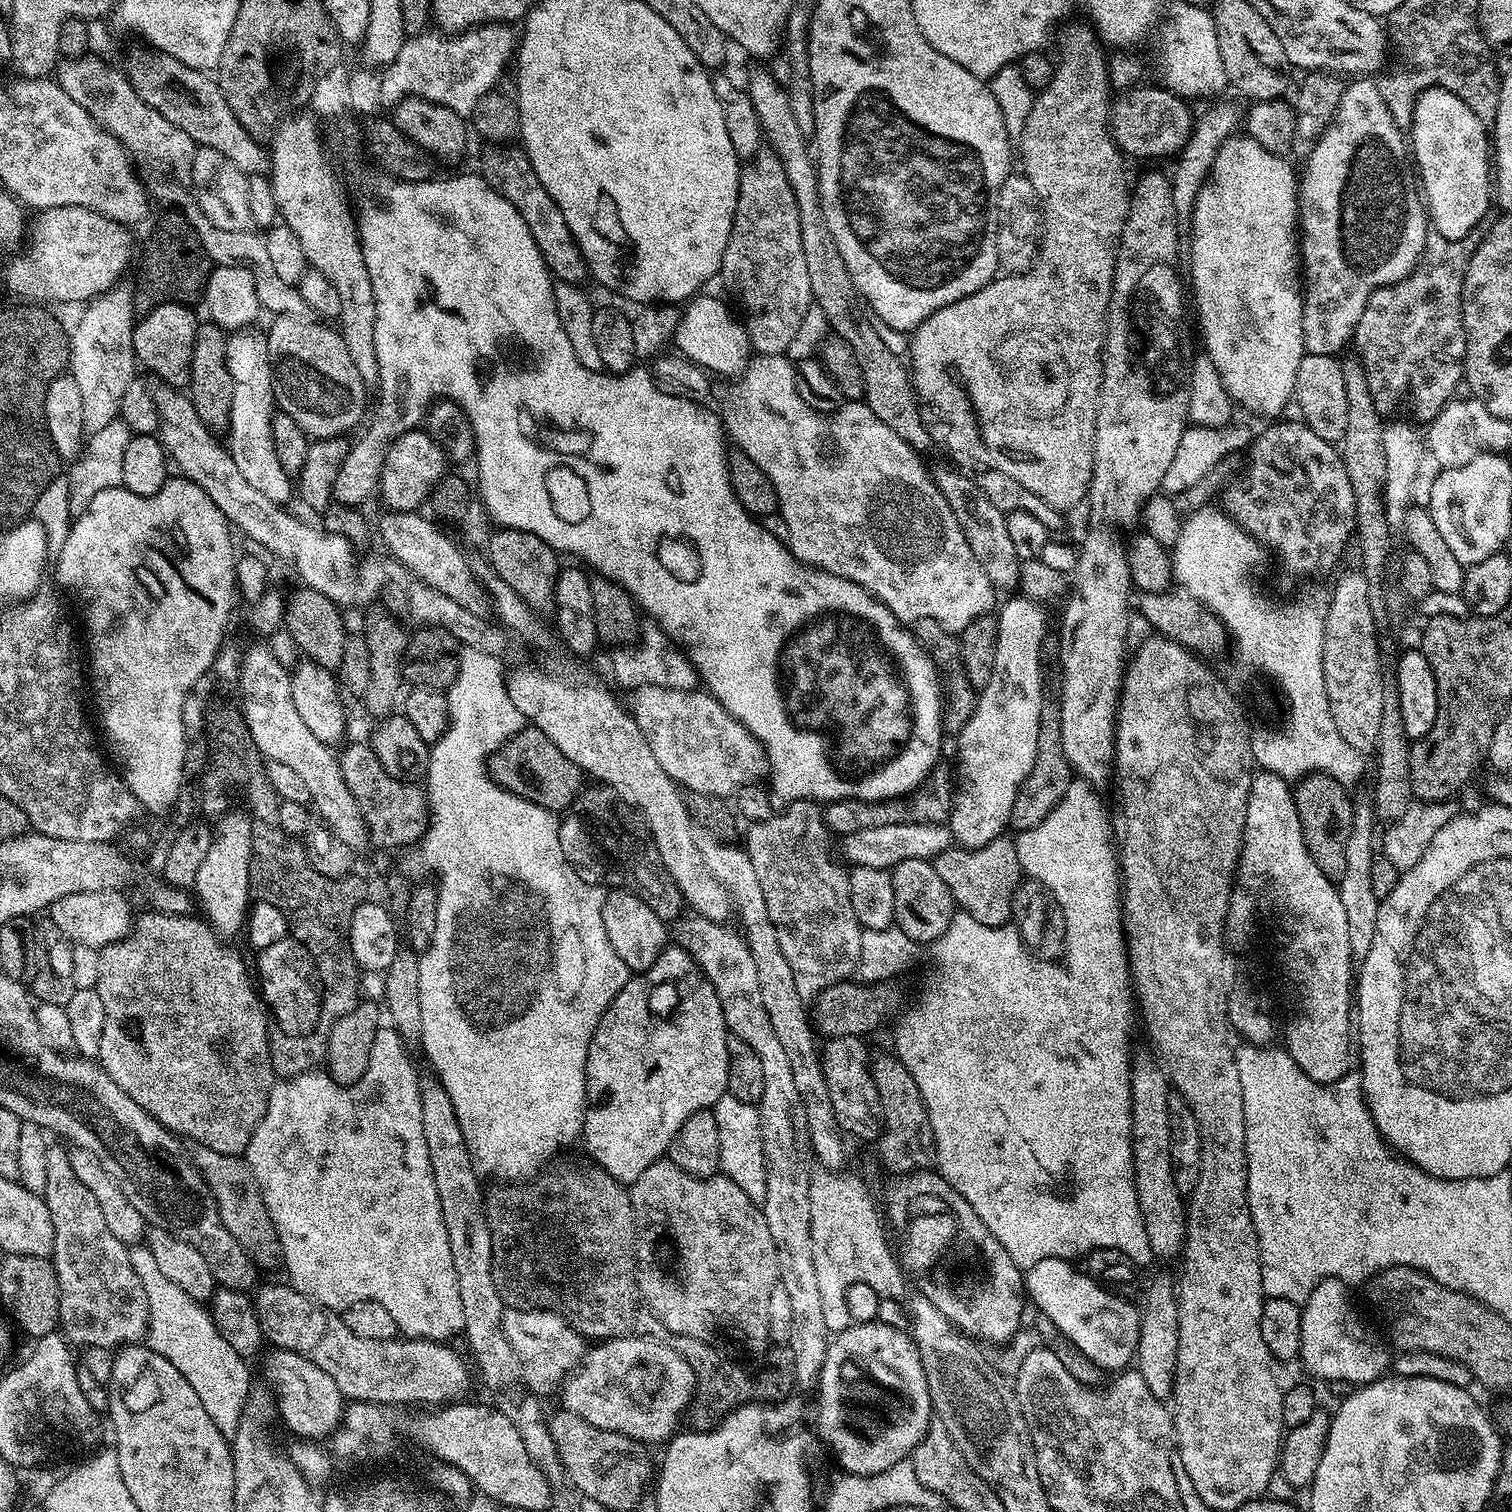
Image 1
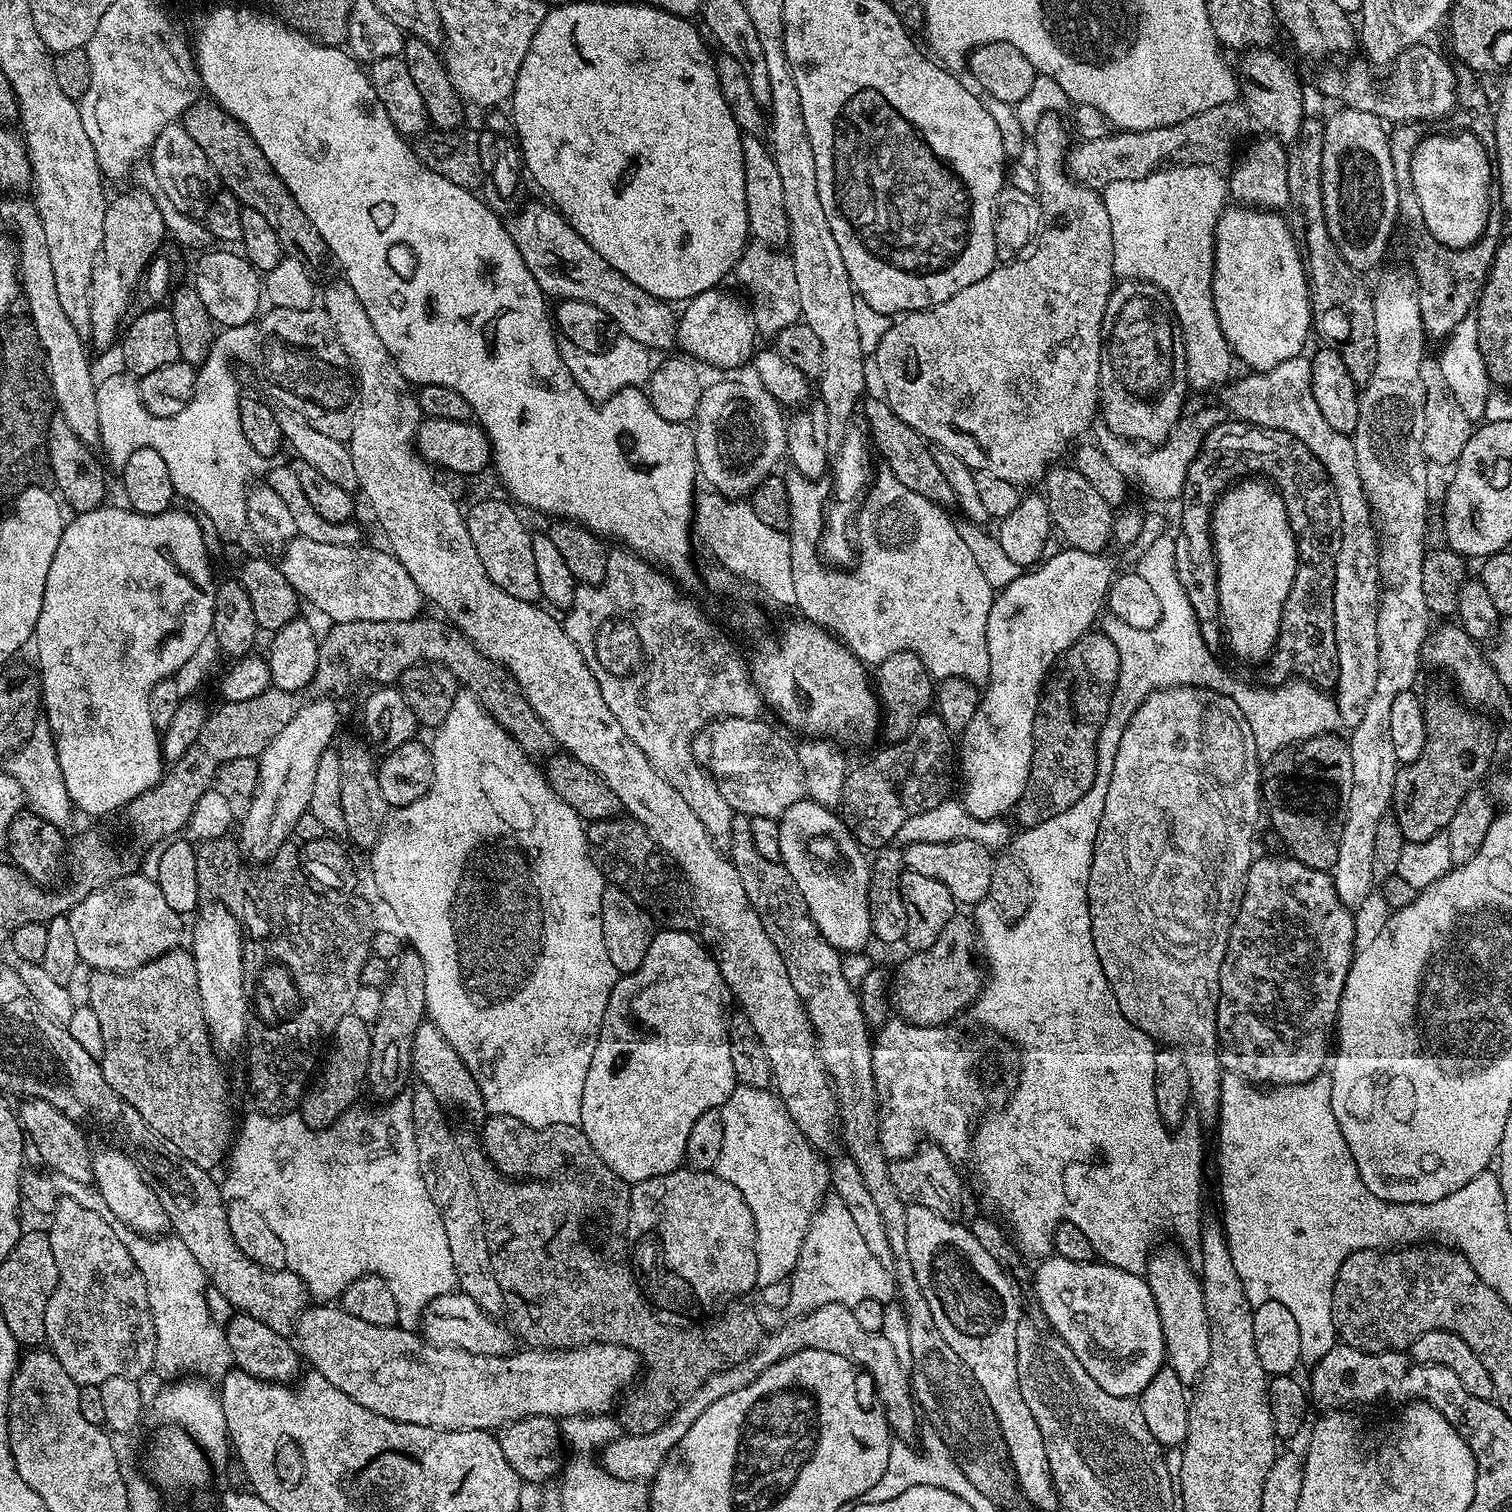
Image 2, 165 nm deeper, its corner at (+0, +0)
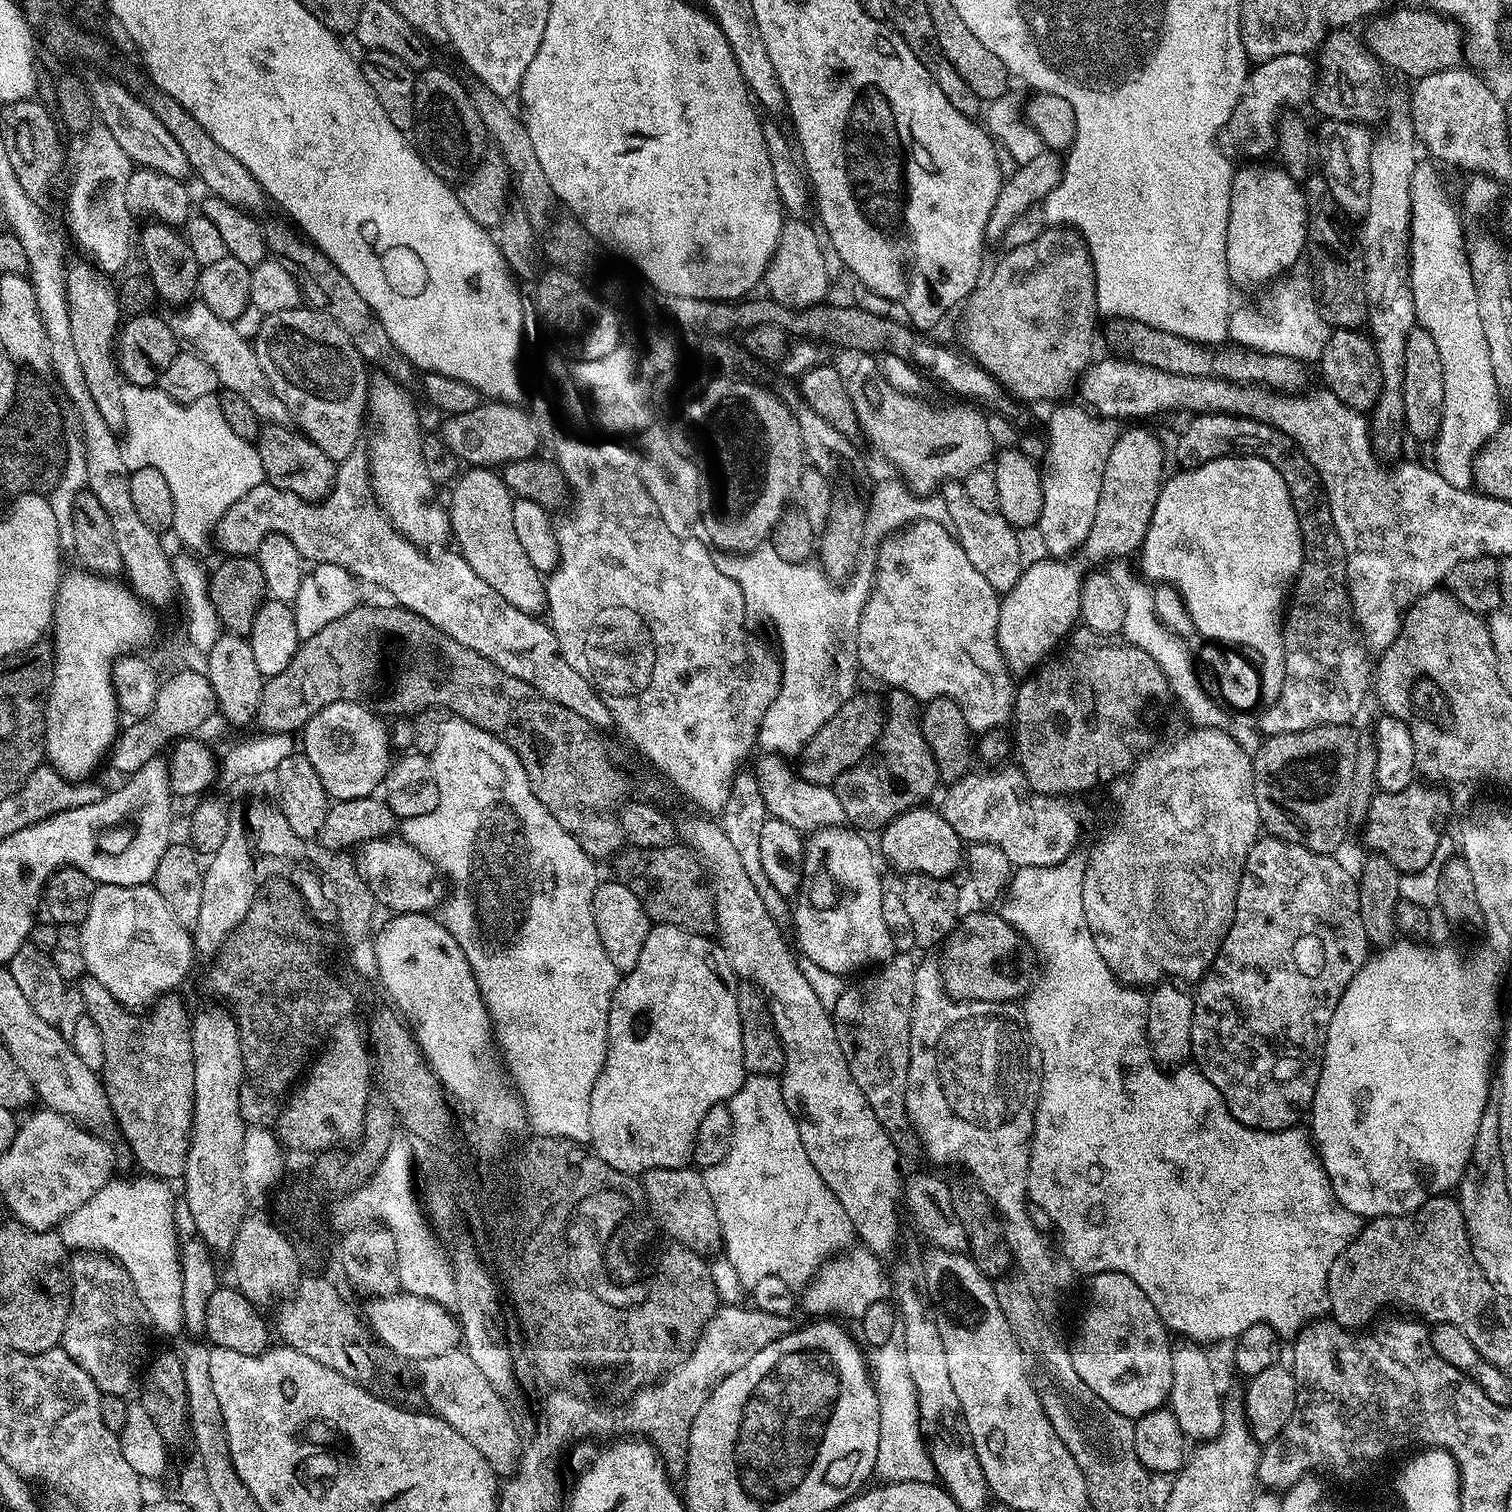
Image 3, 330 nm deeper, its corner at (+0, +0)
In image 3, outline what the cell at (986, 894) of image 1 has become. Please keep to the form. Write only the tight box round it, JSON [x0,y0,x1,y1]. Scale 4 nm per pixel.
[878,806,962,878]

